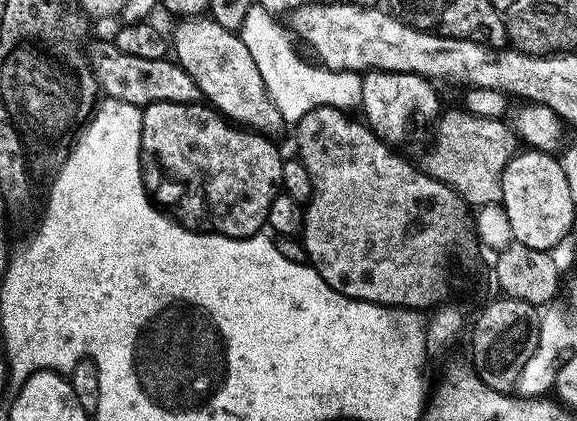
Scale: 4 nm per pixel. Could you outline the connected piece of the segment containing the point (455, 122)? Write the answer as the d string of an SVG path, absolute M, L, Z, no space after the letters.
M464 110L458 112L442 111L432 125L433 141L425 152L425 157L419 160L420 167L431 178L443 182L452 188L466 205L480 206L483 204L496 204L499 200L499 181L507 162L519 148L519 139L504 119L479 117L469 115Z

